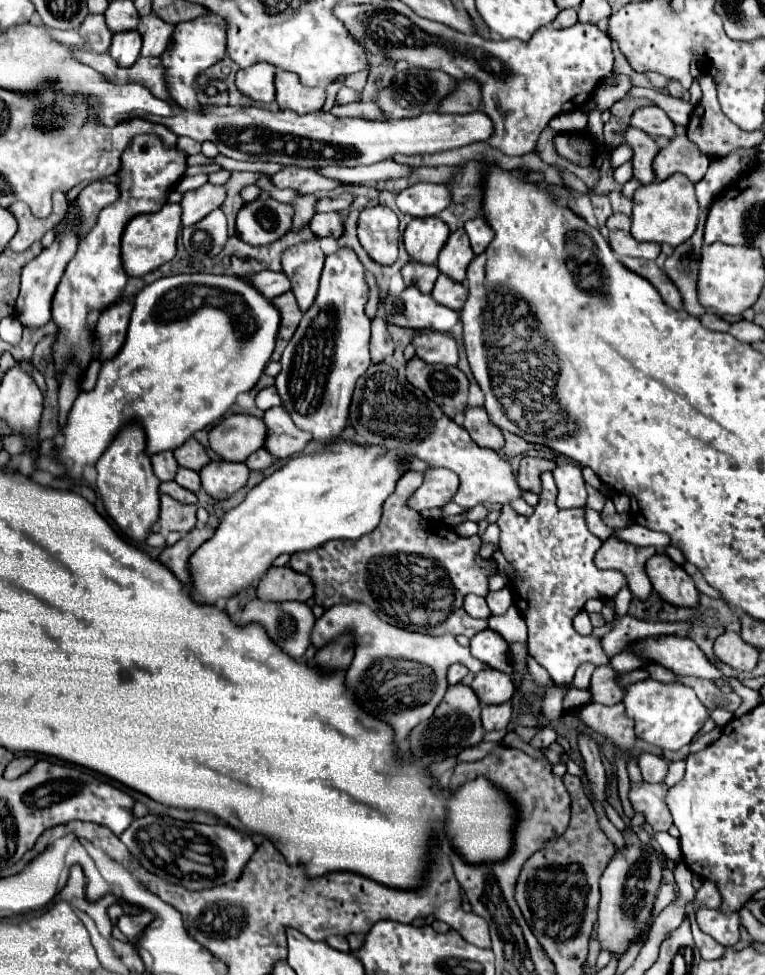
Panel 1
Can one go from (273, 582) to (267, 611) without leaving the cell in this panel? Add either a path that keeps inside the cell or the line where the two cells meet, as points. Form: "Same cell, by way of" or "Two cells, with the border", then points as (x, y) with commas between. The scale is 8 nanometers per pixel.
Two cells, with the border (255, 596), (259, 597), (260, 600), (264, 600), (265, 602), (306, 602)

